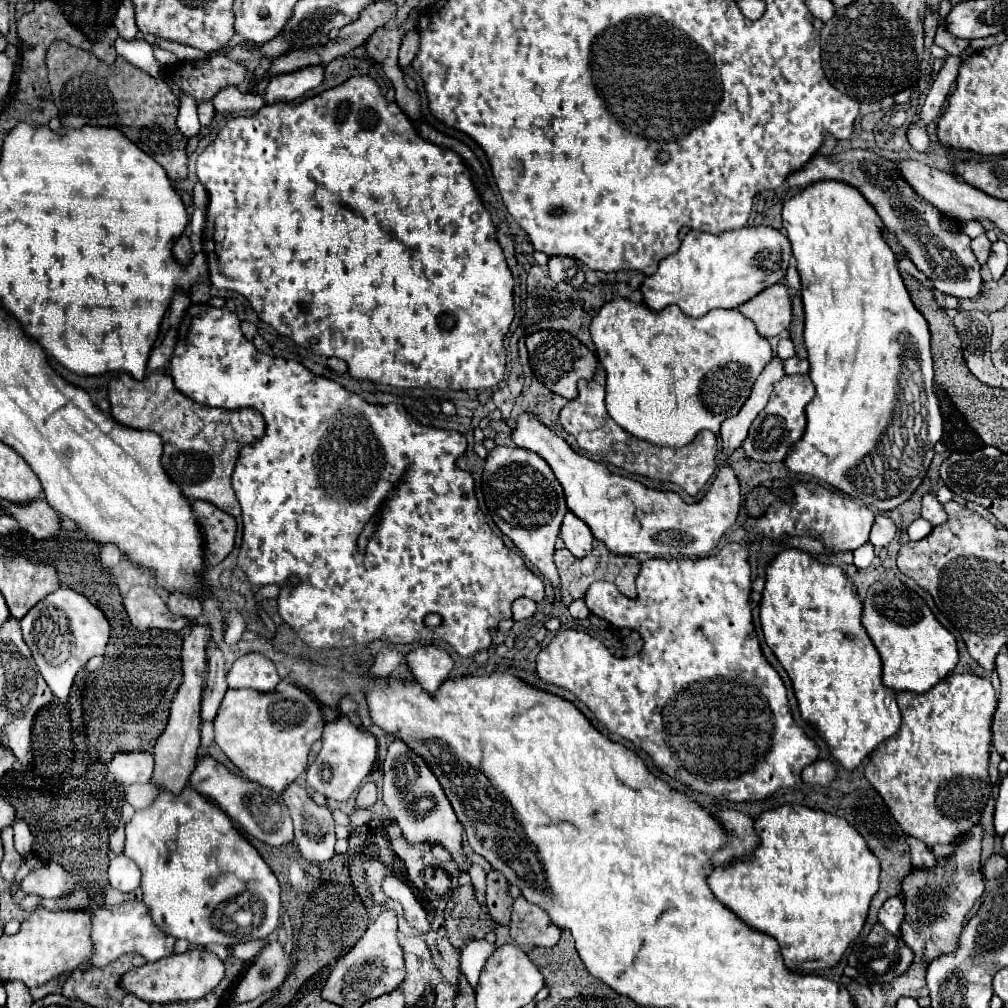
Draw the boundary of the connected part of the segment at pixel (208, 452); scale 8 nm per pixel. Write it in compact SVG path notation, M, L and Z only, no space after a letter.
M128 373L116 375L110 385L112 417L134 429L150 429L162 435L164 455L162 463L170 477L182 487L188 499L204 499L222 507L226 513L234 513L234 505L240 505L232 489L232 471L238 453L244 445L254 443L266 431L266 423L256 409L216 409L200 405L180 391L166 373L150 373L142 381L132 379Z

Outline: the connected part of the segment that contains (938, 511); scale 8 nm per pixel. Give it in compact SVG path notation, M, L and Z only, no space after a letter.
M928 493L924 499L922 499L922 517L928 519L932 525L942 525L946 523L948 515L942 507L942 503L936 499L936 495Z

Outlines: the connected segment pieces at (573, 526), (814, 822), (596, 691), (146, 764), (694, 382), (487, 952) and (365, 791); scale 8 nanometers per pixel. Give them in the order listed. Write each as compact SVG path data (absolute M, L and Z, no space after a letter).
M566 511L564 515L560 537L566 543L566 549L570 549L572 555L576 557L588 555L588 551L592 549L592 541L594 541L590 527L582 519L578 519L572 511Z
M784 805L762 813L756 819L756 833L760 835L760 847L754 851L752 859L716 867L708 877L708 887L716 899L730 907L742 921L772 935L780 943L788 969L813 972L838 965L850 943L864 929L870 901L878 891L878 859L868 851L862 835L852 829L846 819L802 805Z
M730 543L724 545L716 555L708 555L708 557L700 557L700 559L648 559L642 563L642 571L636 577L636 589L638 589L638 599L628 599L624 597L614 583L608 581L596 581L590 585L590 589L584 595L586 607L596 615L606 619L608 623L612 623L617 629L636 630L642 635L644 647L640 655L634 657L614 657L610 655L610 651L598 641L592 639L590 635L582 633L582 631L560 631L546 649L542 649L536 657L536 671L540 675L542 681L546 683L554 683L560 687L570 689L582 703L586 703L590 707L590 711L596 715L596 719L600 719L608 731L628 739L634 743L636 749L646 751L654 763L668 773L670 777L680 779L684 785L692 787L694 791L700 793L708 793L716 799L728 799L728 801L760 801L760 799L768 799L772 793L776 793L778 789L786 789L792 787L796 783L800 783L800 773L804 767L812 765L818 757L818 747L816 743L794 723L790 707L788 707L788 699L786 699L786 687L778 675L778 671L766 661L766 657L762 655L758 637L754 633L754 625L752 625L752 607L750 607L750 563L748 563L748 553L750 553L750 545L738 545L738 543Z
M118 753L110 761L110 773L124 785L148 783L152 779L154 755L152 753Z
M612 299L612 303L606 303L598 311L596 319L592 319L592 331L590 333L592 333L592 341L596 345L598 361L606 369L606 409L608 409L610 417L624 431L632 433L634 437L638 437L642 441L648 441L648 443L654 443L654 445L660 445L660 447L684 447L690 441L694 441L694 437L702 429L710 429L714 433L720 433L722 421L728 419L730 415L734 415L744 405L744 401L748 399L750 389L752 389L756 377L766 367L766 363L772 359L772 349L770 349L768 339L758 335L756 325L750 319L746 319L738 309L713 309L708 315L694 319L694 317L688 317L686 313L682 313L678 305L668 305L666 309L656 313L656 311L648 309L644 303L630 303L626 299Z
M472 939L472 943L468 943L464 947L464 951L460 951L460 963L462 963L462 973L464 977L468 979L468 983L472 987L478 985L478 975L484 967L484 963L492 957L492 953L496 951L496 945L494 943L488 943L488 941L478 941L478 939Z
M374 781L364 783L360 787L360 791L358 791L358 807L364 807L366 809L366 807L374 805L376 803L376 793L378 793L378 787L376 787Z

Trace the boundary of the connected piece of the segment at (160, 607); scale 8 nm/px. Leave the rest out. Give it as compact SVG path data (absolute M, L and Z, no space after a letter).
M148 585L132 587L124 597L124 609L128 613L130 623L138 631L146 631L146 629L182 631L188 625L192 625L188 619L180 619L178 615L172 615L166 603Z

